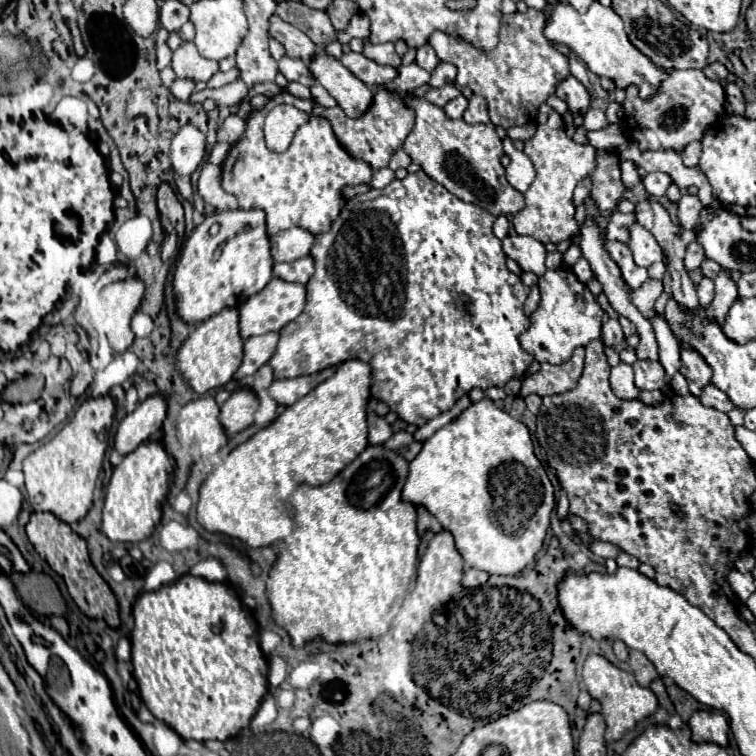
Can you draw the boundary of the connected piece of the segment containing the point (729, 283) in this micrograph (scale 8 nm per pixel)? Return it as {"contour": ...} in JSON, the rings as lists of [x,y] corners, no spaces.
{"contour":[[[723,269],[717,277],[715,277],[715,299],[711,303],[711,307],[705,311],[711,319],[717,319],[717,323],[721,325],[729,307],[733,305],[733,299],[737,299],[737,285],[731,279],[731,271]]]}

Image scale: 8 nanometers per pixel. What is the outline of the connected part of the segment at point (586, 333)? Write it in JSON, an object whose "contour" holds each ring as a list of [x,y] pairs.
{"contour":[[[549,269],[539,277],[541,303],[537,311],[529,317],[531,325],[525,335],[521,335],[521,345],[529,351],[539,363],[563,363],[571,359],[577,347],[585,347],[589,341],[601,337],[603,325],[603,307],[597,303],[593,293],[577,279],[571,269]]]}

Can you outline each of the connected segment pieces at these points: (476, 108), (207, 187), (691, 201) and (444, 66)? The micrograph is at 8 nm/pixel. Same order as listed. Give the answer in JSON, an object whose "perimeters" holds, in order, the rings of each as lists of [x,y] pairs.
{"perimeters":[[[[473,95],[469,99],[469,107],[463,115],[463,119],[469,123],[469,125],[489,125],[489,113],[487,113],[487,101],[481,97],[481,95]]],[[[213,163],[203,165],[197,189],[199,189],[201,197],[217,209],[235,209],[237,207],[233,197],[229,197],[221,189],[221,167],[219,165],[213,165]]],[[[683,195],[679,201],[679,225],[691,229],[697,223],[697,215],[701,211],[701,201],[697,195]]],[[[439,63],[435,67],[435,71],[431,73],[431,81],[429,85],[431,87],[443,87],[447,83],[455,83],[455,77],[457,77],[457,67],[453,67],[453,63]]]]}

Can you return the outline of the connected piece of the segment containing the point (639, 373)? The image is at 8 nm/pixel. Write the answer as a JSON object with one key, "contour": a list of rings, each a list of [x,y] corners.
{"contour":[[[637,361],[633,365],[635,385],[643,389],[663,389],[665,387],[665,369],[659,361]]]}

